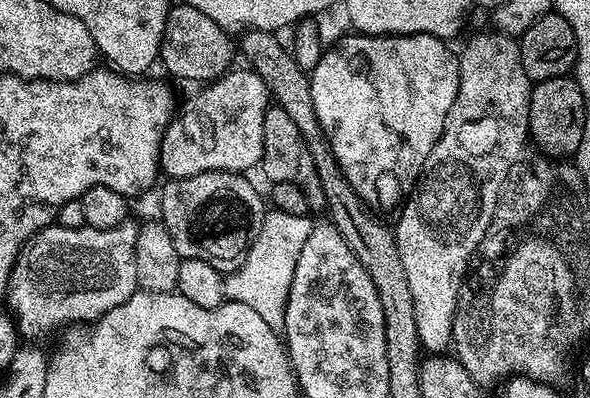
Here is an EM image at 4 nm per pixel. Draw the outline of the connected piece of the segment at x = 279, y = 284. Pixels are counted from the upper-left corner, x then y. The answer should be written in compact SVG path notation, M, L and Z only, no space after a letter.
M274 209L267 212L264 223L260 227L260 235L250 244L250 250L234 273L225 274L224 291L226 300L236 303L248 303L252 311L263 311L266 305L275 305L274 317L269 311L263 312L262 318L268 327L281 330L284 323L284 311L281 306L288 303L288 295L292 285L292 275L296 271L296 259L300 259L300 251L312 228L309 216L284 215L284 211Z

